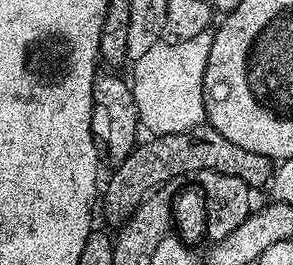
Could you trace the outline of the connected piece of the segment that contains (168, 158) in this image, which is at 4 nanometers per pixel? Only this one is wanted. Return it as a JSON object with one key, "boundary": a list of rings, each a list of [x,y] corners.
{"boundary":[[[210,125],[185,129],[185,133],[169,133],[148,138],[148,143],[140,142],[114,168],[111,176],[106,176],[105,186],[101,191],[101,207],[107,219],[114,225],[126,223],[127,218],[145,202],[157,188],[166,183],[179,181],[182,175],[194,176],[196,171],[226,173],[229,177],[241,177],[252,189],[266,188],[271,182],[273,161],[261,157],[261,153],[252,153],[250,149],[241,149],[217,133]]]}

